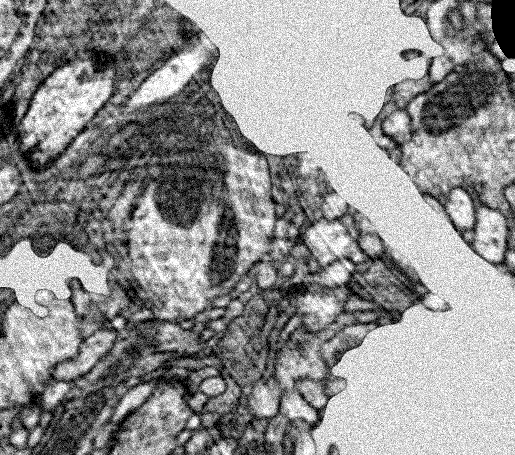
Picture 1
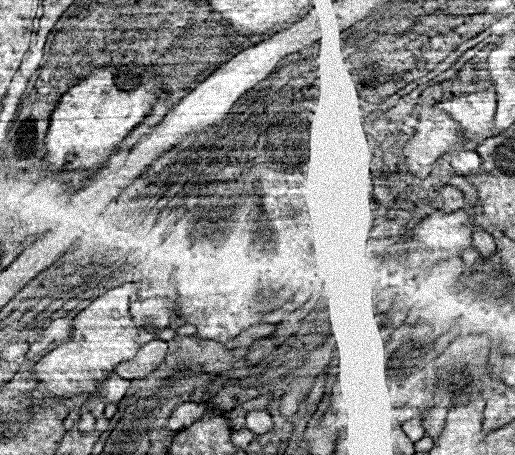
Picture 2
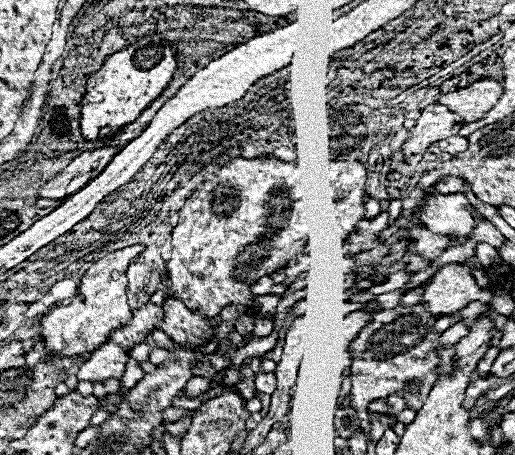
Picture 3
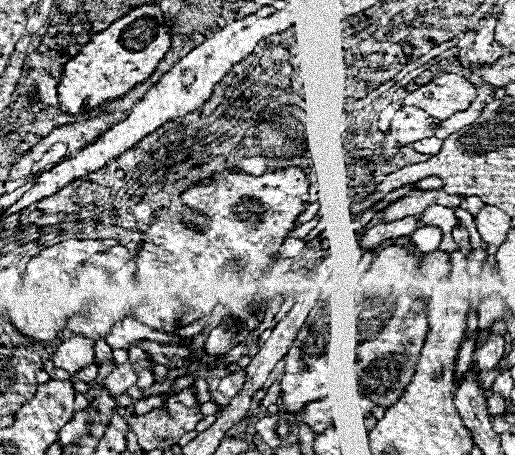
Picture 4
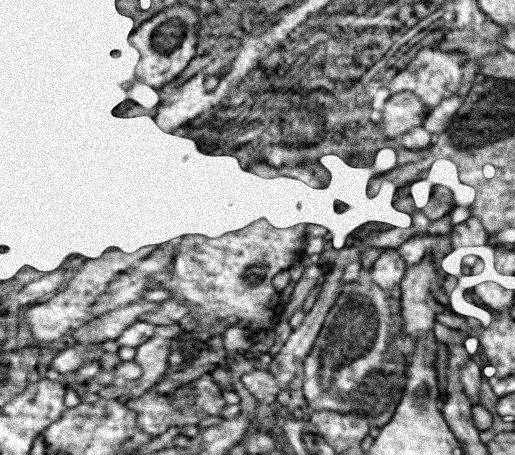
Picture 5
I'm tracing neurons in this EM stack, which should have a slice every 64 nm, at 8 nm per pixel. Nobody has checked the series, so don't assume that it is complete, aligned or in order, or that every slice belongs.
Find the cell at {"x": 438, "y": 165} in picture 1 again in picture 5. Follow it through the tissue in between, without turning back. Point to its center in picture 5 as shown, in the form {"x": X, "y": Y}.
{"x": 513, "y": 148}

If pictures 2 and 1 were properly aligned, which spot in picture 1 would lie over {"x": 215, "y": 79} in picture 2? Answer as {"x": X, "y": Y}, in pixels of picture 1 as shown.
{"x": 173, "y": 61}

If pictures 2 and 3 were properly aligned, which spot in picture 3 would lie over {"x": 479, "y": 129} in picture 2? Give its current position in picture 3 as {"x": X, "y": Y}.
{"x": 474, "y": 118}

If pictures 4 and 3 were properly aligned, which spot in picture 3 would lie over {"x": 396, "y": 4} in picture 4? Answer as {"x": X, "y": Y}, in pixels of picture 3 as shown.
{"x": 433, "y": 8}

